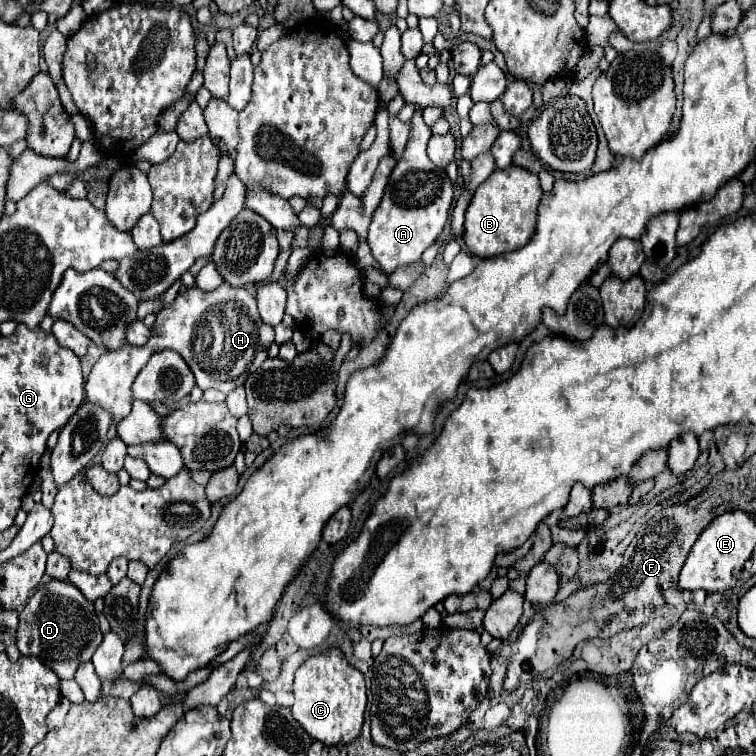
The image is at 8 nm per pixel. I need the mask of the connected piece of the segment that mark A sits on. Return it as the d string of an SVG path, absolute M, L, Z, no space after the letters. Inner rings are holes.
M416 105L412 115L410 141L390 175L384 197L372 215L370 233L368 233L368 245L372 257L378 261L384 273L392 273L398 267L418 263L422 253L432 243L436 243L450 217L454 185L448 179L448 175L428 159L426 155L428 139L430 139L430 129L422 121L422 107Z

